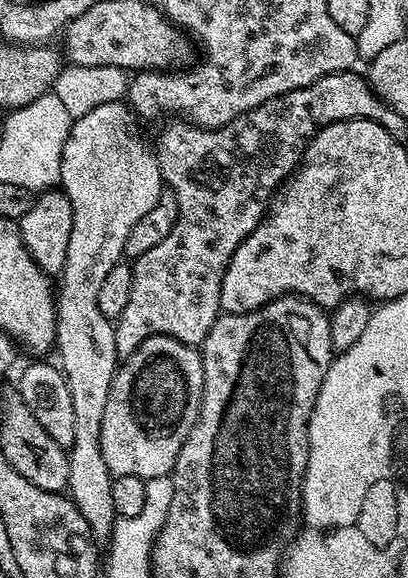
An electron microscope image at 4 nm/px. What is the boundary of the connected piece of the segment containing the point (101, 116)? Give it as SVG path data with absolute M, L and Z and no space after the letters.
M125 101L100 104L100 108L92 108L92 112L71 121L62 153L60 186L72 204L72 236L68 236L66 267L60 275L62 287L59 285L56 290L56 354L58 350L57 361L72 392L72 412L76 412L76 440L68 448L68 497L76 504L80 516L88 520L90 534L98 544L109 539L116 519L112 508L114 478L108 464L104 464L104 452L100 452L100 424L104 421L104 404L108 404L110 385L120 365L114 322L100 312L100 287L108 271L117 262L123 261L132 228L136 228L138 221L156 205L164 189L155 147L142 139L142 130L138 125L139 119Z

